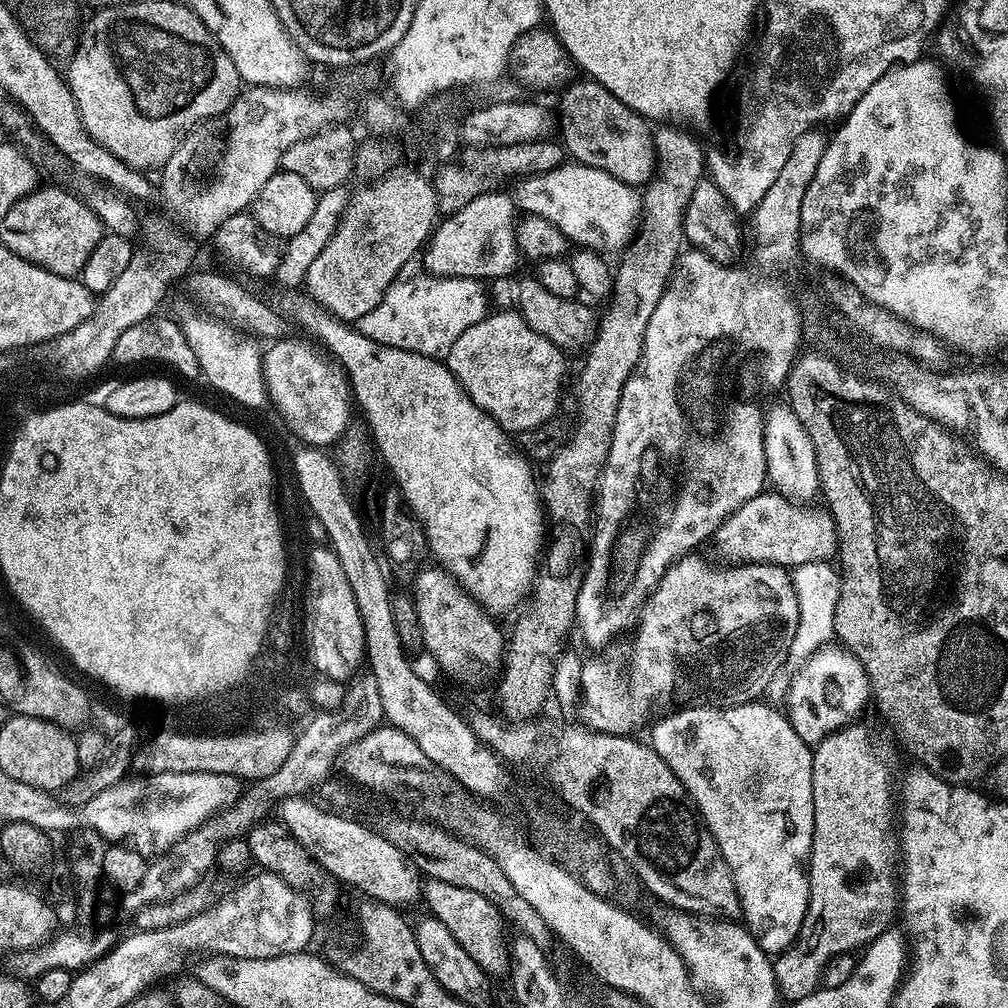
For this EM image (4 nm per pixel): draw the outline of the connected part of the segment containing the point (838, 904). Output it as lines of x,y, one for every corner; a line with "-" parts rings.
849,726
847,728
840,728
837,732
832,732
829,734
825,740
821,740
819,744
815,745
812,748
812,785
814,786
814,838
812,839
812,852
808,856
808,885
810,886
810,898
808,899
808,905
806,906
806,918
802,918
802,930
798,934
798,938
792,944
790,948
788,948
785,952
779,953
772,960
772,969
774,970
774,978
776,979
776,990
781,1001
791,1002
793,1000
801,1000
802,998
806,998
810,995
811,992
815,992
817,988
821,987
820,975
824,972
825,965
828,964
830,958
834,958
838,954
842,954
843,952
851,952
855,953
857,950
863,949
865,946
872,943
872,941
879,938
883,932
889,931
892,918
898,914
898,884
892,881
892,856
894,860
894,852
888,849
888,823
893,823
894,820
894,786
892,788
891,784
888,782
888,768
886,765
880,761
880,756
878,753
872,749
872,740
867,736
866,733
863,732
862,729
856,728
857,726

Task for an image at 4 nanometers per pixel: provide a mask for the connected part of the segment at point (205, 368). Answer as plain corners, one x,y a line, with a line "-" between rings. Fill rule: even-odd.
211,318
183,321
186,342
198,358
200,376
208,379
218,391
248,408
260,408
269,403
268,388
264,385
262,352
251,344
253,341
237,329

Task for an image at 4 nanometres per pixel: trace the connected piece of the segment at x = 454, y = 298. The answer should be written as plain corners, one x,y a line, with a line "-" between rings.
427,271
416,272
413,276
401,274
397,276
393,284
386,290
382,302
374,306
368,314
358,321
360,333
374,342
382,342
386,346
394,346
398,350
410,350
414,354
447,357
450,346
458,342
458,338
470,326
482,322
489,315
488,292
485,281
474,278
462,278
461,276
438,276

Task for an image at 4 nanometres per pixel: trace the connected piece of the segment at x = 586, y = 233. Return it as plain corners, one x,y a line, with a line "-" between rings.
565,162
554,170
523,177
515,188
514,199
521,213
554,222
568,241
581,249
619,254
627,248
640,227
641,193
631,184
618,182
618,178
606,174
606,170

